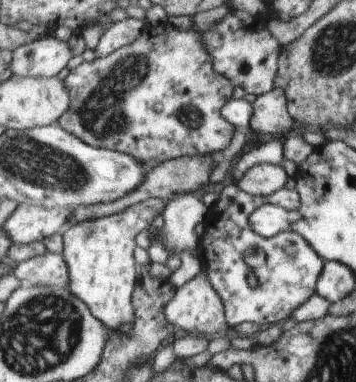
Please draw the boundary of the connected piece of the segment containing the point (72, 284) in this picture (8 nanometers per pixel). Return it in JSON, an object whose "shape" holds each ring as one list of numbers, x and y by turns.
{"shape":[[150,198,134,203,120,213,101,218,88,219,74,225,68,225,63,231,63,254,69,265,68,288,80,301,84,301,89,309,110,331,120,329,126,323,134,321,133,292,136,291,136,263,134,263,134,239,146,229,156,215,163,215,164,203,160,198]]}

